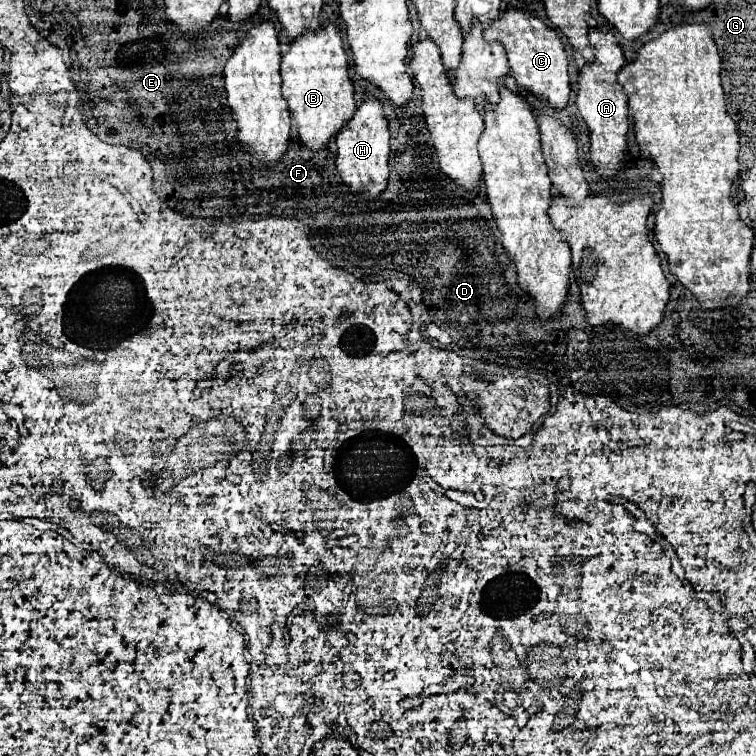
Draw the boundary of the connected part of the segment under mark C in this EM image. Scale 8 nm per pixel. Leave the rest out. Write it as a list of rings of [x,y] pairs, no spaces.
[[[509,9],[503,11],[497,21],[493,21],[485,33],[485,41],[497,41],[507,51],[511,75],[523,93],[531,93],[549,103],[553,109],[563,109],[569,101],[569,73],[567,73],[567,55],[557,31],[549,29],[541,19],[531,17],[525,11]]]

